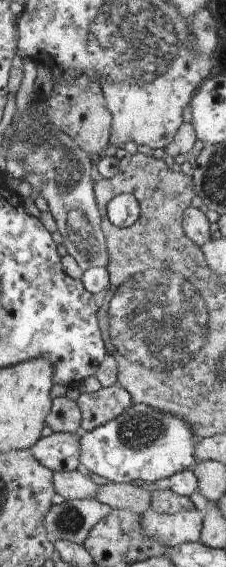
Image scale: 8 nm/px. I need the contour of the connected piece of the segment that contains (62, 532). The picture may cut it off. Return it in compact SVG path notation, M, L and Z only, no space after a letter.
M95 498L65 500L60 505L53 505L45 518L46 531L56 540L83 545L90 530L114 510Z

